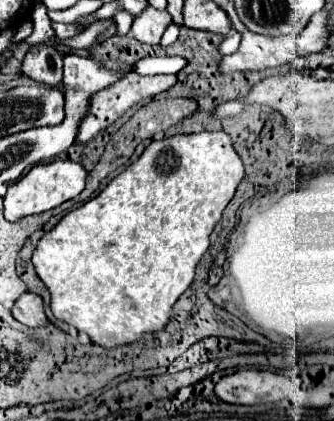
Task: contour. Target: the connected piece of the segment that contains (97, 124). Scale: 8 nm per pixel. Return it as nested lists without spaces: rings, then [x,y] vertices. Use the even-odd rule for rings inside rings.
[[[135,71],[127,73],[123,79],[119,79],[115,85],[103,89],[101,93],[93,95],[91,99],[91,105],[89,105],[89,113],[87,117],[83,119],[81,127],[79,127],[79,135],[77,135],[77,141],[79,143],[87,143],[89,139],[93,139],[99,131],[103,131],[105,127],[109,127],[113,121],[117,121],[127,109],[131,109],[133,105],[137,105],[139,101],[147,99],[147,97],[155,97],[167,89],[171,89],[177,81],[177,75],[139,75]]]

